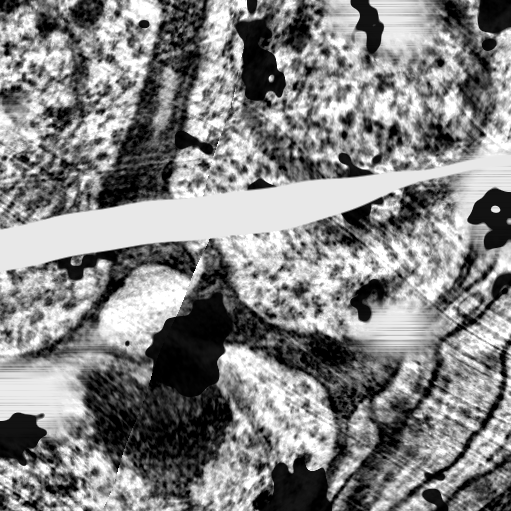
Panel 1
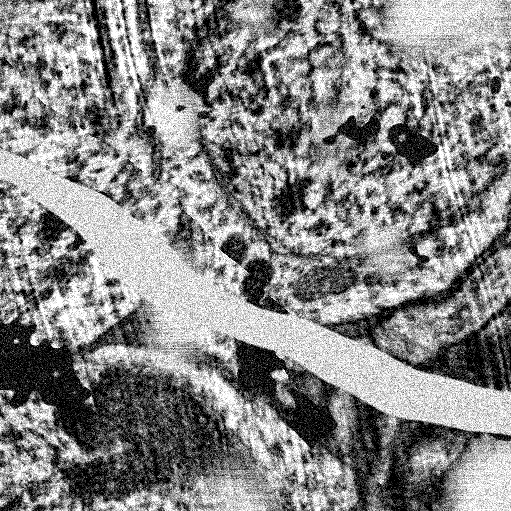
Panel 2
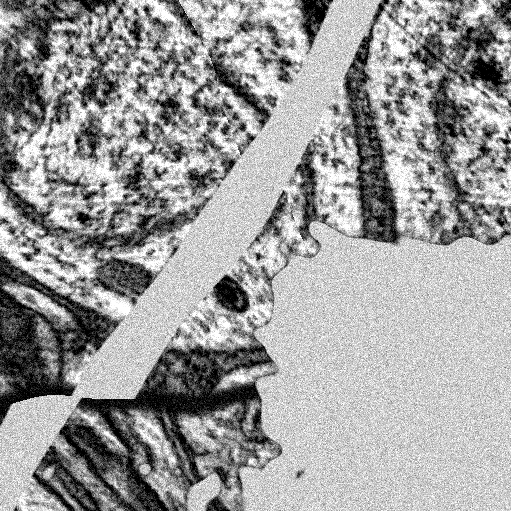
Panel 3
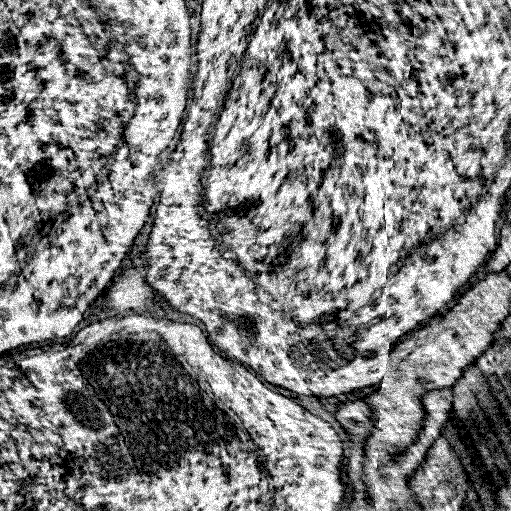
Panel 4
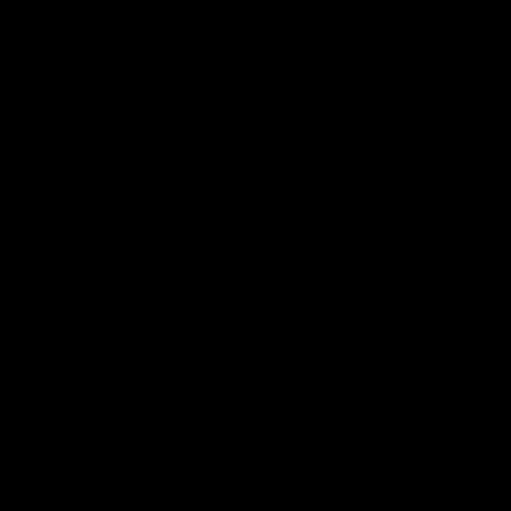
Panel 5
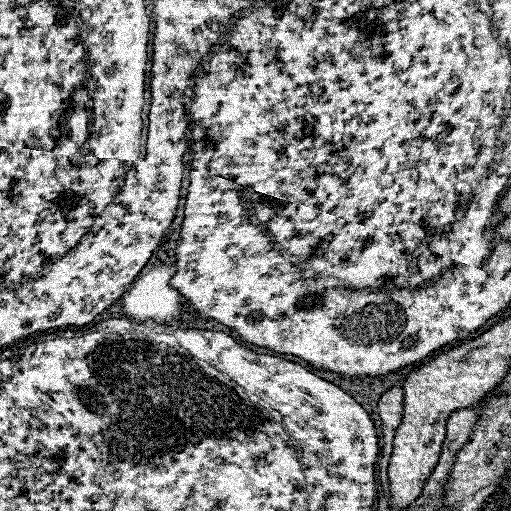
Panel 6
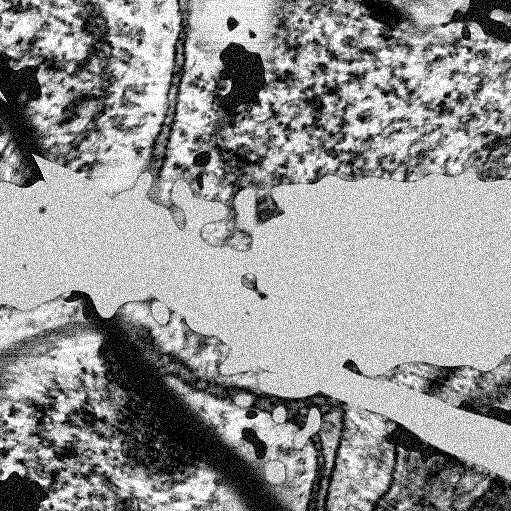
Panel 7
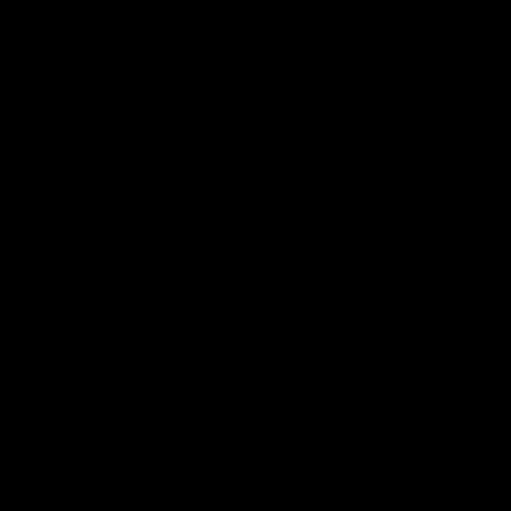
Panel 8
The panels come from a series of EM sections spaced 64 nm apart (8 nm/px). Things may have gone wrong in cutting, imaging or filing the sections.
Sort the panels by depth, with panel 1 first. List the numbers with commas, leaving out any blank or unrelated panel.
1, 3, 7, 6, 4, 2

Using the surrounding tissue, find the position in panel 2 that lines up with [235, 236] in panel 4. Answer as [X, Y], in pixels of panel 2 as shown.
[241, 180]

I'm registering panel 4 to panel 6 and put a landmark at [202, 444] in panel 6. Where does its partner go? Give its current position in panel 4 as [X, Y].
[187, 459]

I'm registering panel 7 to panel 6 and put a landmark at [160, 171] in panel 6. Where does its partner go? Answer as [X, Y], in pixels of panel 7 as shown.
[135, 135]

